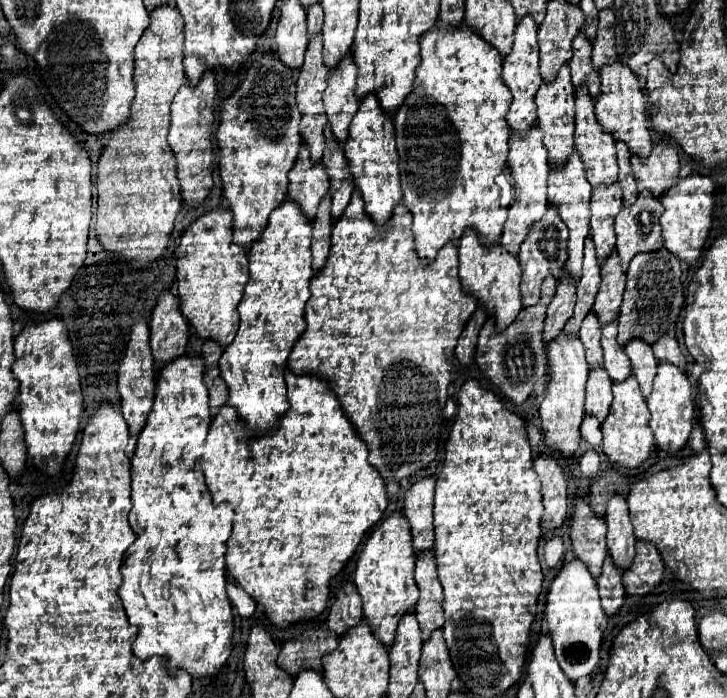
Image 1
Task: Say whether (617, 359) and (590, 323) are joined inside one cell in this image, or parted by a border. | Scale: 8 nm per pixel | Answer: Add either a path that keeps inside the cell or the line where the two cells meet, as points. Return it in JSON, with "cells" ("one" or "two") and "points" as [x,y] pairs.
{"cells":"two","points":[[602,327],[601,344],[604,352],[604,367]]}

